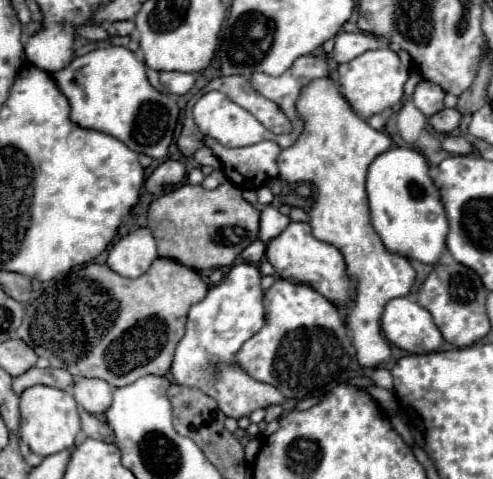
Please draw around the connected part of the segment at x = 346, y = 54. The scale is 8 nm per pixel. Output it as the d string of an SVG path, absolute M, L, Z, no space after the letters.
M338 33L336 35L336 43L334 43L334 59L338 63L348 63L354 57L362 55L364 51L370 49L378 49L380 43L372 33Z

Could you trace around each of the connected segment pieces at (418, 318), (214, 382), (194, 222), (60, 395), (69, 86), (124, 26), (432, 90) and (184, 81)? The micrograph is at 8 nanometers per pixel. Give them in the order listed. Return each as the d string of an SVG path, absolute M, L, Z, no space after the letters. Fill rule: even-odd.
M408 297L392 299L386 305L382 333L392 345L408 353L430 353L442 345L442 335L428 311Z
M242 263L234 265L218 285L210 287L208 295L190 307L186 335L178 343L172 361L172 375L178 385L200 387L200 391L218 401L224 415L234 419L246 417L256 409L266 409L268 405L284 403L284 395L274 385L260 383L232 365L242 343L264 325L264 291L260 287L260 277L262 275L254 265Z
M228 181L212 191L186 183L154 199L148 207L148 229L158 243L160 257L174 259L194 271L232 265L244 247L258 239L258 225L260 213L256 207Z
M34 385L20 395L20 441L26 443L36 455L46 457L62 449L72 449L78 431L80 415L76 401L68 391L48 385Z
M102 47L76 57L68 67L54 73L62 93L70 101L70 119L84 127L120 139L136 153L162 159L174 135L178 105L172 95L154 89L146 77L146 65L126 47Z
M114 21L102 25L110 35L130 35L134 31L134 21Z
M422 79L422 81L416 85L416 89L414 89L412 101L414 101L414 105L416 105L426 117L432 117L436 111L442 111L442 109L444 109L444 91L442 91L436 83Z
M160 73L160 85L174 95L184 95L190 91L190 87L194 85L196 77L194 73Z

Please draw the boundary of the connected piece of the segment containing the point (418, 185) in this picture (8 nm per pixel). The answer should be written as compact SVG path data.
M388 149L372 161L366 177L366 191L372 227L380 235L386 251L406 259L416 259L426 265L436 265L446 249L448 219L440 191L428 175L426 159L416 149Z

